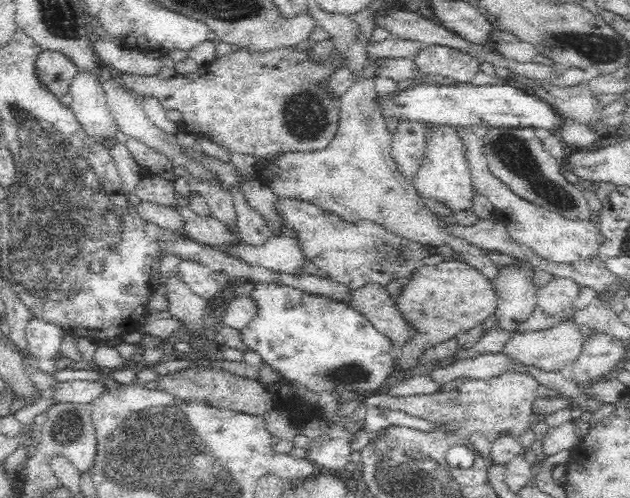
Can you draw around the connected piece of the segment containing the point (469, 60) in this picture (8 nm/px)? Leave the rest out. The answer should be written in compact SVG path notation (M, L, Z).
M430 45L423 48L414 59L421 71L449 78L456 83L470 83L480 71L481 59L470 53L440 45Z

